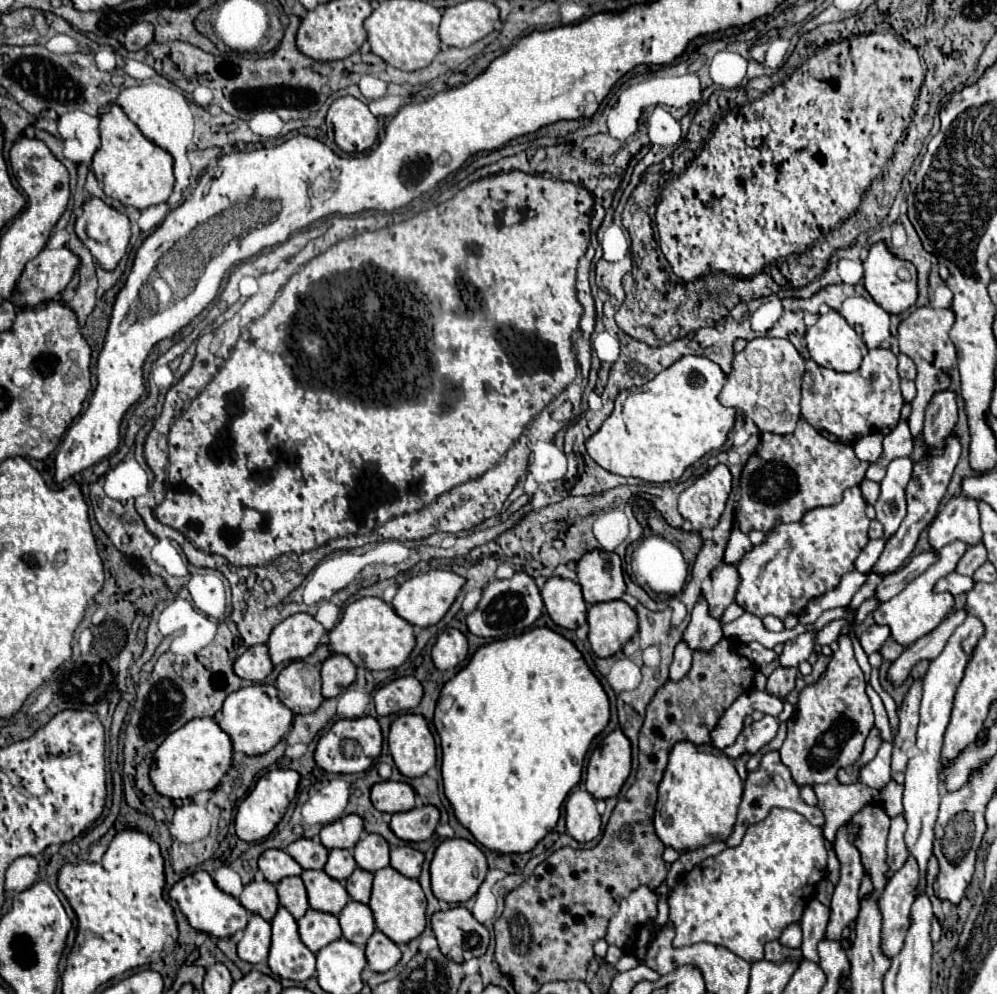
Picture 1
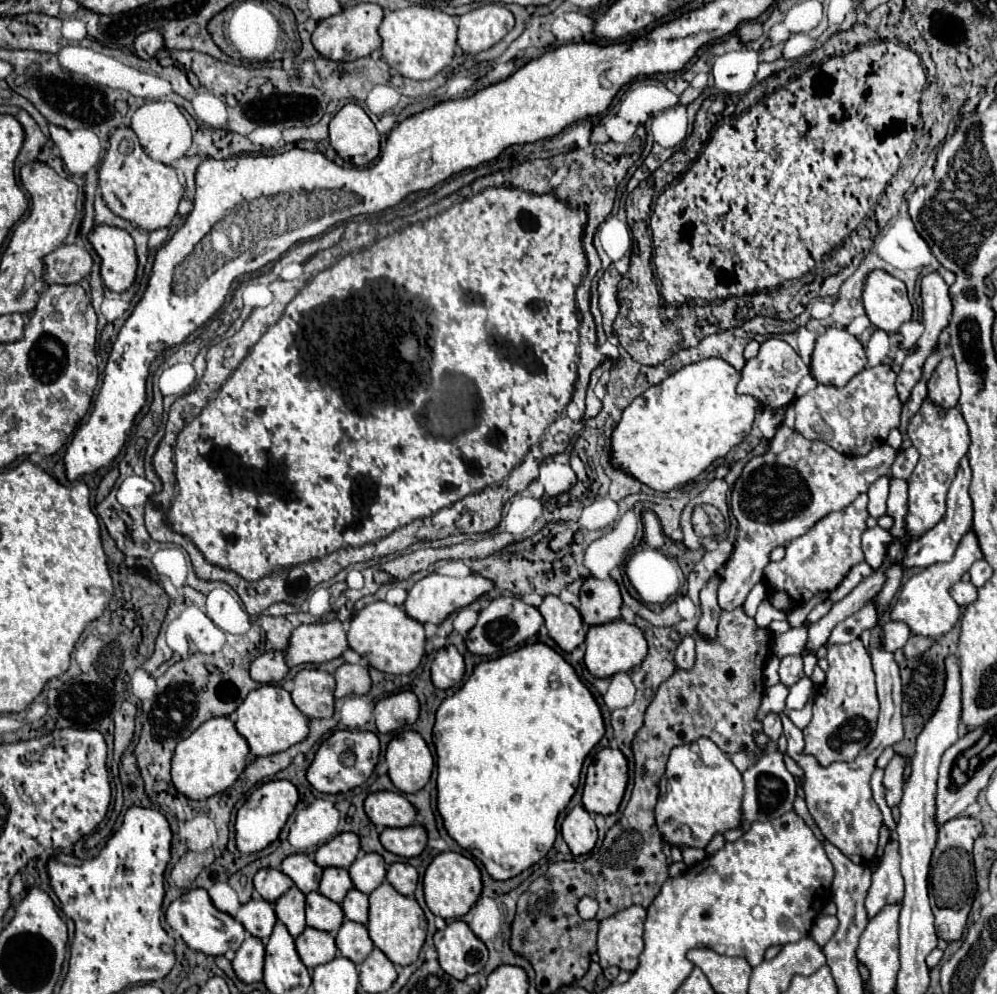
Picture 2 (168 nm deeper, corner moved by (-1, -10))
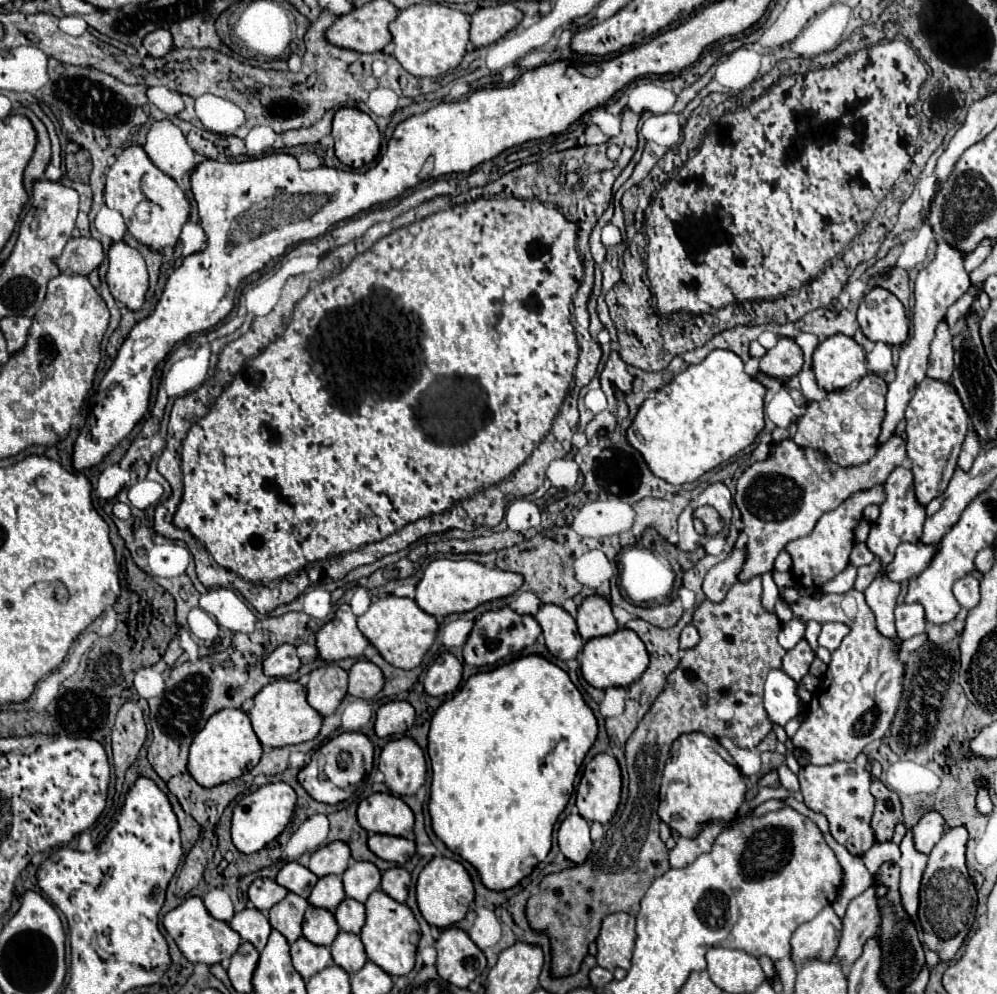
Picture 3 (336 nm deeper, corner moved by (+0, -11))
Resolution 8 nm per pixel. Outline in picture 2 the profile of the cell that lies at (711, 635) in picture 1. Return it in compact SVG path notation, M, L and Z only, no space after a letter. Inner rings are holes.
M714 575L706 585L704 589L700 591L700 609L702 609L702 615L700 615L700 621L698 621L698 627L696 627L696 635L702 635L702 637L710 637L714 639L714 633L716 633L716 625L718 625L718 617L722 613L720 605L718 605L718 587L720 587L720 577Z

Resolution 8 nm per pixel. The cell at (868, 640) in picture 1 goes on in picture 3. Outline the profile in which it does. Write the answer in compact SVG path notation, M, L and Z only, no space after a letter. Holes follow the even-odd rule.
M899 604L895 608L895 626L899 640L909 640L925 632L925 614L919 604Z

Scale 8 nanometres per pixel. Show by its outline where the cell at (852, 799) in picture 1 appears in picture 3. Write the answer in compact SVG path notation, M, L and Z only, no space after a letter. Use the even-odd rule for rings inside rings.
M771 670L765 680L765 712L775 726L785 726L791 718L795 718L803 706L795 696L797 684L783 670Z

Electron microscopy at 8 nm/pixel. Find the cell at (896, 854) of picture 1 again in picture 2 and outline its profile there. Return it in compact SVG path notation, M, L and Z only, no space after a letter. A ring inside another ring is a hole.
M892 841L884 849L880 867L872 873L872 885L864 901L868 919L878 915L886 905L900 903L902 895L904 895L904 881L898 869L898 843Z

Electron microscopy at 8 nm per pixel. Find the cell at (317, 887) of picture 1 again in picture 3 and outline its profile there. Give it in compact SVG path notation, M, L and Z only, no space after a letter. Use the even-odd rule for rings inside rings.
M313 904L307 906L305 922L303 922L303 936L307 940L311 940L313 944L331 946L337 932L339 932L339 926L337 926L333 912L329 912L325 908L317 908Z

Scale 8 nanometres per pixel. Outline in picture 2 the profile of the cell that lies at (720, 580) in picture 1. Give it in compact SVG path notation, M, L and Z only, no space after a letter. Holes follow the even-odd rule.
M780 425L768 453L752 457L732 489L730 509L738 521L738 535L732 559L722 569L722 585L718 589L720 607L736 609L742 605L750 589L762 581L772 549L804 535L828 513L840 511L860 493L868 493L876 479L890 475L896 455L898 451L884 443L864 457L846 457L830 449L824 441L804 439L798 431Z

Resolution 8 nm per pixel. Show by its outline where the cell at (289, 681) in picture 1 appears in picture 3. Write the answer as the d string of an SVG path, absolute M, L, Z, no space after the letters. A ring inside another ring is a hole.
M327 664L309 674L307 702L321 716L331 716L347 694L347 672L337 664Z

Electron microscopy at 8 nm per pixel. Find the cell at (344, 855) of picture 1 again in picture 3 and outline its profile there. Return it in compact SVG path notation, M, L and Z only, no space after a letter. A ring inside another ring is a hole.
M329 874L319 878L319 882L315 884L309 902L317 908L327 908L327 910L335 910L339 906L339 902L345 898L345 888L339 876Z

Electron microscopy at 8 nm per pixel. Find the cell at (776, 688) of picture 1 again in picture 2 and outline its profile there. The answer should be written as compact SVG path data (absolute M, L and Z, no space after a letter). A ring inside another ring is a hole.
M788 655L780 659L780 681L786 687L792 687L804 677L802 671L802 655Z

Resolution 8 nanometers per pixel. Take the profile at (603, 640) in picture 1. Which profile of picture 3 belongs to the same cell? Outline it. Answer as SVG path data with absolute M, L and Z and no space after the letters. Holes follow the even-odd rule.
M617 630L613 634L601 636L601 638L591 638L585 642L581 650L581 672L583 678L595 686L595 688L611 688L611 686L629 686L633 684L647 668L649 656L645 650L645 644L633 630Z

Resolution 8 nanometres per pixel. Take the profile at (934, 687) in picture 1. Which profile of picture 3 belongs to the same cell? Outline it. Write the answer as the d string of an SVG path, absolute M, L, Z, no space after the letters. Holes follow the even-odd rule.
M907 830L907 834L903 836L901 842L901 860L897 862L901 868L901 904L905 906L905 912L913 918L913 924L917 926L919 934L921 934L921 926L919 926L919 886L921 886L921 876L923 870L927 866L927 854L921 854L915 846L913 846L913 832Z

